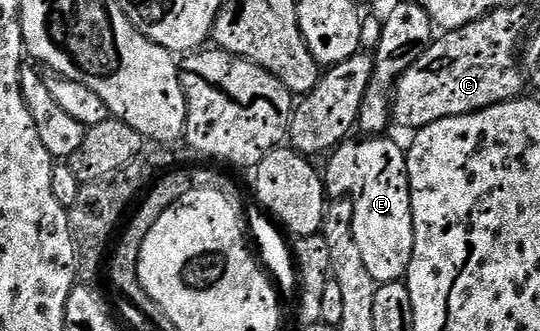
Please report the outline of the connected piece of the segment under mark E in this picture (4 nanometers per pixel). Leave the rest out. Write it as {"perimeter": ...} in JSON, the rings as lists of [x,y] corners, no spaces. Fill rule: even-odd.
{"perimeter":[[[387,137],[357,138],[343,141],[334,148],[326,171],[324,167],[324,182],[331,196],[352,200],[352,233],[360,248],[360,257],[375,283],[397,283],[405,280],[414,252],[406,151],[403,144],[401,147]]]}

